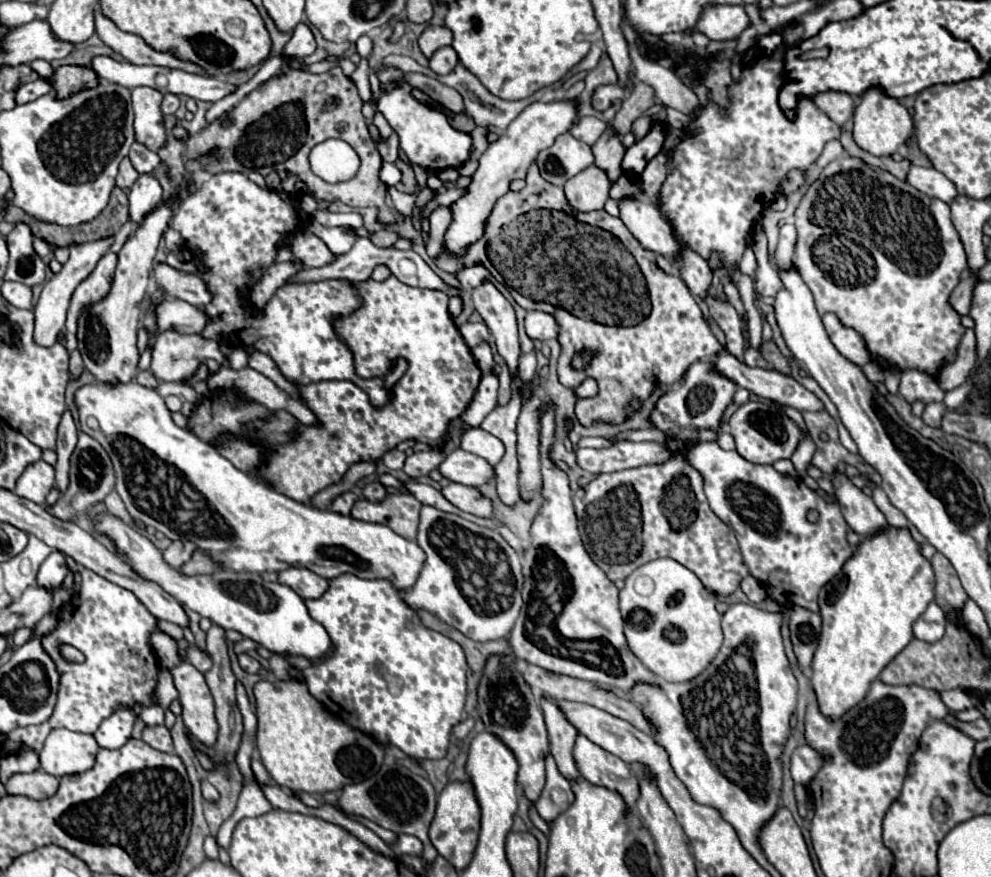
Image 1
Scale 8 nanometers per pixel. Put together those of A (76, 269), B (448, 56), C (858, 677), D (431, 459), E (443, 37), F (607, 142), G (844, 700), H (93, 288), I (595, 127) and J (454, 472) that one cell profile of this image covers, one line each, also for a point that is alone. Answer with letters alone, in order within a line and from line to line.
A
B
C G
D
E
F
H
I
J

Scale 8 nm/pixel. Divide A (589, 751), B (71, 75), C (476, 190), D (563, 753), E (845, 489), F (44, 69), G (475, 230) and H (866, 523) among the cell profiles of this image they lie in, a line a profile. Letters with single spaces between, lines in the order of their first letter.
A
B
C G
D
E H
F

